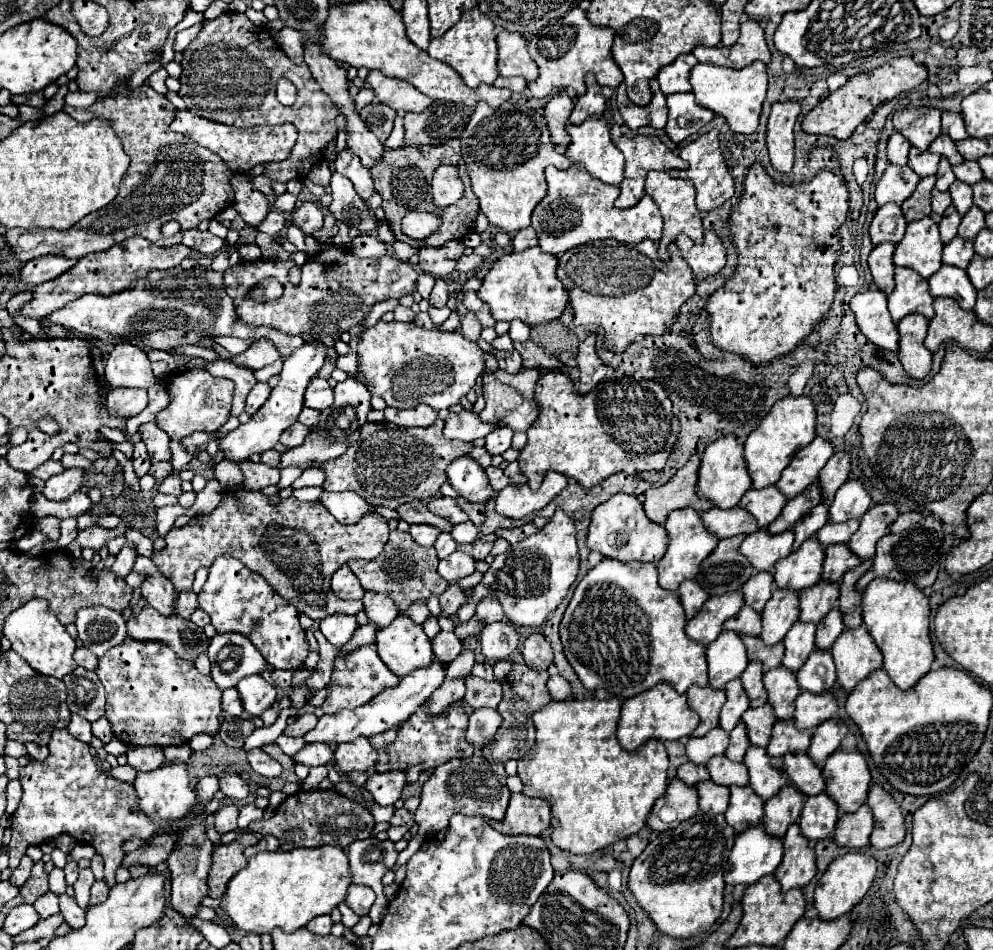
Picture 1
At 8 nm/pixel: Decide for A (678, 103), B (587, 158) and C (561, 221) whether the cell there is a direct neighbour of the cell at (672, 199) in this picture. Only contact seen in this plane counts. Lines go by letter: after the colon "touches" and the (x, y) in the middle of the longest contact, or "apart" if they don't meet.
A: apart
B: apart
C: touches (659, 212)

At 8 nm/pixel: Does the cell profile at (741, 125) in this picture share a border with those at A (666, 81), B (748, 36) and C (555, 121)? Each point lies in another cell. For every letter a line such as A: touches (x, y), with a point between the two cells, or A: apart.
A: touches (689, 75)
B: touches (731, 67)
C: apart

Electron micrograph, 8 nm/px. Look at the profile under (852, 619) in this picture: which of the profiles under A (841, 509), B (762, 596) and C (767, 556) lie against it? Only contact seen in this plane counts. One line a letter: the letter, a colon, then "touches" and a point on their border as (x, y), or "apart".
A: apart
B: apart
C: apart

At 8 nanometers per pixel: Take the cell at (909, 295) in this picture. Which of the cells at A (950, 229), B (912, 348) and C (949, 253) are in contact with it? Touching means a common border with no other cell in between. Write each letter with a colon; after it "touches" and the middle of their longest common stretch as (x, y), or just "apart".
A: apart
B: touches (914, 312)
C: apart

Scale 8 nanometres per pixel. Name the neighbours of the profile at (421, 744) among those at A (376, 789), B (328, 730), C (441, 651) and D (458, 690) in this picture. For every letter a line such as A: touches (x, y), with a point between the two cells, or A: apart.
A: touches (391, 770)
B: touches (412, 714)
C: apart
D: touches (438, 713)

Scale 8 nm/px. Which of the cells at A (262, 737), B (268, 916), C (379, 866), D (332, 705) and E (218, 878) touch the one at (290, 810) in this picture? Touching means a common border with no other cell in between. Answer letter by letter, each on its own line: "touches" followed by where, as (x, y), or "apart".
A: apart
B: touches (312, 847)
C: touches (357, 839)
D: apart
E: touches (254, 832)

